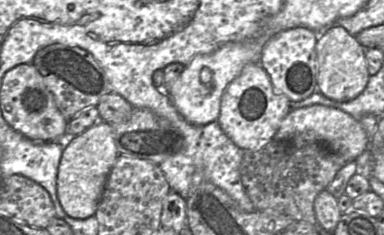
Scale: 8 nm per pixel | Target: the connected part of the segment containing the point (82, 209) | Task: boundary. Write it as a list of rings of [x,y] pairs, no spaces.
[[[99,120],[63,146],[57,173],[57,197],[68,216],[86,219],[98,209],[107,177],[119,156],[112,127]]]

